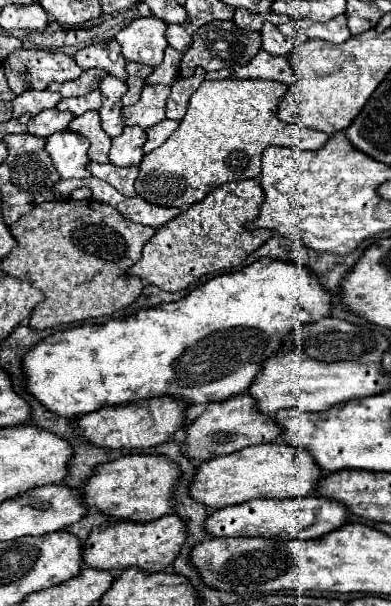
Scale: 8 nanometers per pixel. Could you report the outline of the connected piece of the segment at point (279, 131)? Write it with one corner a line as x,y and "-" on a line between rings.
265,79
203,81
191,95
187,115
177,131
159,149
143,157
135,181
137,195
163,207
193,205
227,181
255,179
261,171
261,153
269,145
321,149
329,135
277,119
277,105
285,93
283,83

